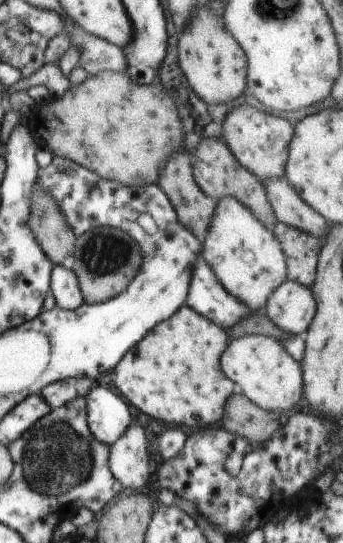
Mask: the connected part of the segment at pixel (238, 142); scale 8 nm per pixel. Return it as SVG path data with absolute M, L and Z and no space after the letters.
M243 102L224 115L220 138L240 165L255 174L261 185L264 185L267 178L283 178L292 133L293 128L287 120L260 106L251 106Z

